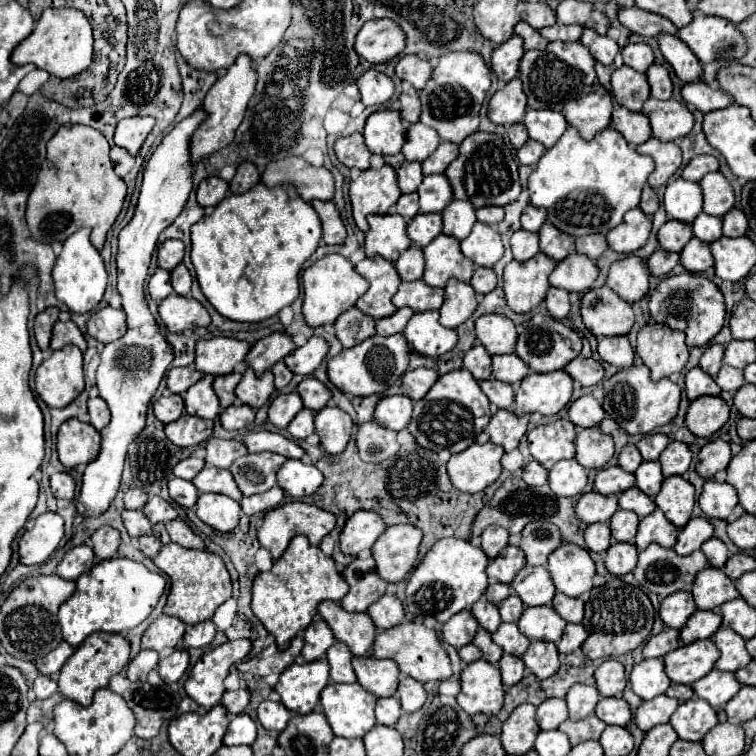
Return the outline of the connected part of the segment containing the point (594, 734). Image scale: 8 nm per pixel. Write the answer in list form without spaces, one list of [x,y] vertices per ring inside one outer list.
[[[596,715],[580,719],[580,721],[566,719],[560,725],[560,731],[568,735],[568,739],[570,739],[572,745],[578,745],[578,743],[588,741],[588,739],[600,739],[600,735],[602,735],[604,729],[606,729],[606,723],[600,721]]]

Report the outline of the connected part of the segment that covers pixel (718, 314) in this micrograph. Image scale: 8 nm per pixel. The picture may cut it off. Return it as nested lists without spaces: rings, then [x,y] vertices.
[[[692,273],[664,277],[658,283],[658,287],[650,293],[648,311],[656,323],[668,325],[674,331],[686,333],[688,347],[708,345],[714,339],[714,335],[722,329],[724,319],[726,319],[724,297],[722,297],[720,289],[712,281],[708,281],[706,277],[692,275]]]

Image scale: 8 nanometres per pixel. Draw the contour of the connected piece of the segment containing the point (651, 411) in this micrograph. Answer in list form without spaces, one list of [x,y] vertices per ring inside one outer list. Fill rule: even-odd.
[[[646,365],[640,367],[628,367],[618,371],[614,377],[604,381],[604,411],[620,423],[620,427],[630,433],[630,435],[646,435],[654,427],[670,423],[680,405],[680,387],[672,383],[670,379],[660,379],[652,381],[650,379],[650,369]]]

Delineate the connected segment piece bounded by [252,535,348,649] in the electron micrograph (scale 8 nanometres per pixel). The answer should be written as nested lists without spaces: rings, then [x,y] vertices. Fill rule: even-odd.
[[[304,535],[290,541],[284,555],[274,561],[274,567],[266,573],[258,573],[252,583],[252,611],[262,621],[262,625],[276,637],[278,649],[288,649],[290,639],[304,631],[318,605],[324,599],[340,601],[348,593],[348,585],[334,567],[334,559],[324,555],[320,547],[312,547]]]

